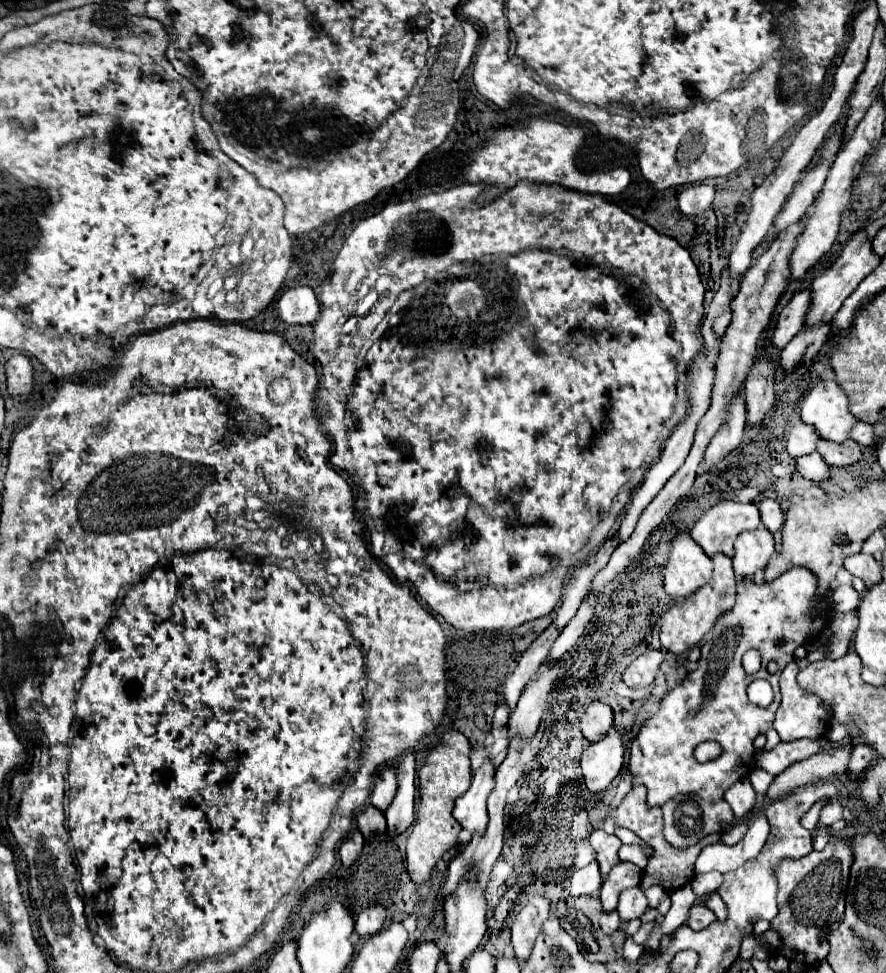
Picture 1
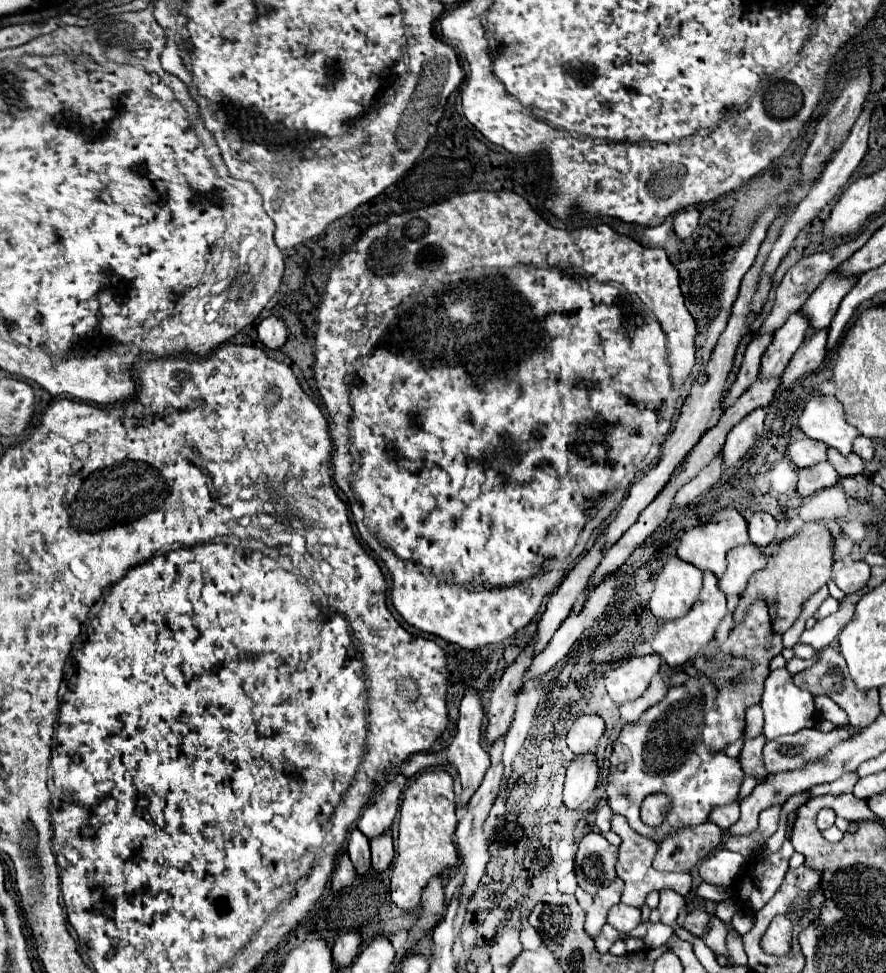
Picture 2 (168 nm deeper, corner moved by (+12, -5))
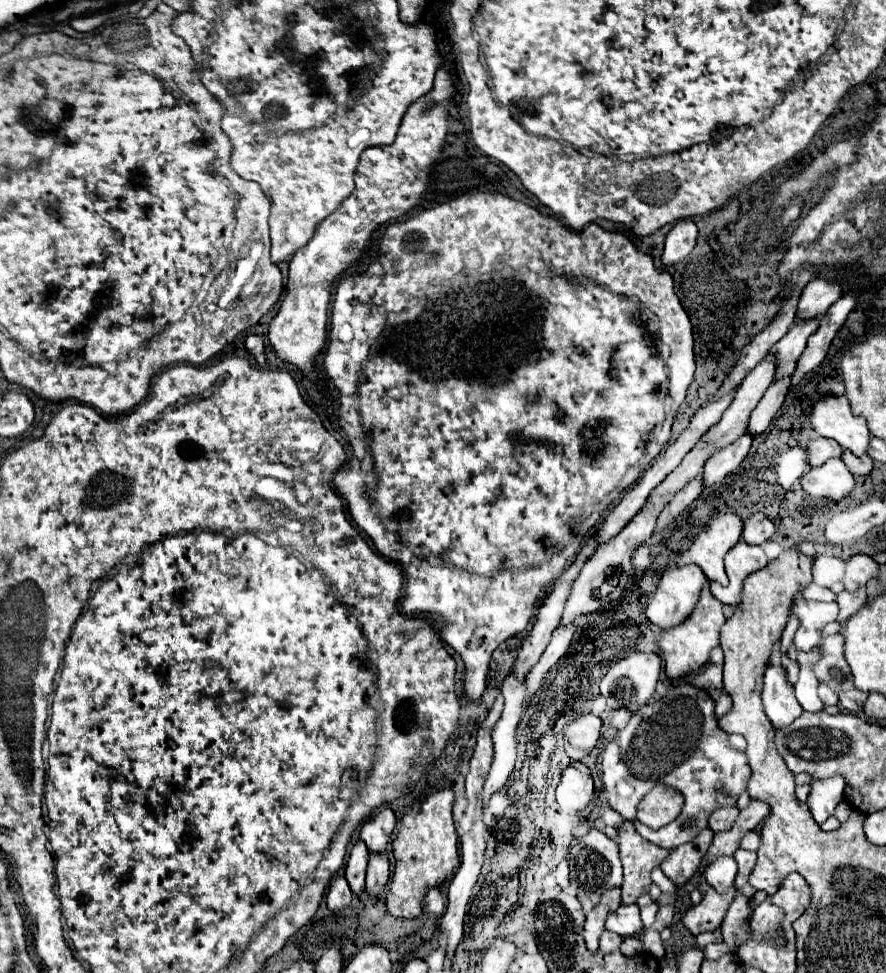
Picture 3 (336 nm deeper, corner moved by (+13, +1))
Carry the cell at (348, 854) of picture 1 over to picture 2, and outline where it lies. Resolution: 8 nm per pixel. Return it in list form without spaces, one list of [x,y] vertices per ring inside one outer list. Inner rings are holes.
[[[340,854],[338,858],[338,864],[336,864],[336,870],[332,874],[332,888],[334,890],[342,890],[346,886],[350,886],[356,878],[356,870],[352,866],[352,860],[348,854]]]

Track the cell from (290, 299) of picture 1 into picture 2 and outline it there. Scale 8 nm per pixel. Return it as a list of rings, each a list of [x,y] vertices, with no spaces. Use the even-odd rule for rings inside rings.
[[[270,314],[258,324],[258,338],[266,348],[280,348],[288,340],[288,326],[280,316]]]

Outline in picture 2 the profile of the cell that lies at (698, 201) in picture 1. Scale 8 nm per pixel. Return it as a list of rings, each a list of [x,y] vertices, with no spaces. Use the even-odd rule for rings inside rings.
[[[690,206],[688,210],[680,210],[676,216],[674,216],[674,232],[678,234],[678,238],[686,240],[692,236],[694,228],[698,226],[698,210],[694,206]]]

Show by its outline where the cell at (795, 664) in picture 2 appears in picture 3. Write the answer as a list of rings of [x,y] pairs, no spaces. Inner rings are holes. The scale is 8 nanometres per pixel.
[[[785,654],[781,658],[781,666],[787,668],[787,680],[791,680],[791,684],[795,684],[797,682],[797,674],[799,674],[799,664],[793,662],[793,660],[789,660],[789,656]]]

